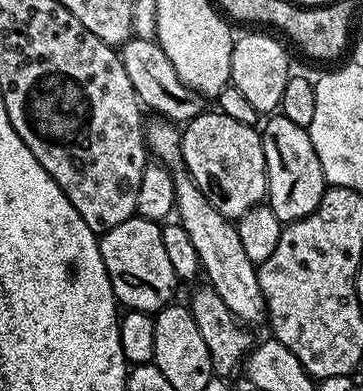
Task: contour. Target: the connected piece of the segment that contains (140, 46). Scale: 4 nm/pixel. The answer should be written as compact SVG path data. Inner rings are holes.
M132 37L121 46L119 57L124 63L124 69L128 74L128 79L132 81L132 87L139 101L147 110L156 111L157 116L172 123L188 122L205 110L205 98L180 80L171 60L159 47L157 40Z

